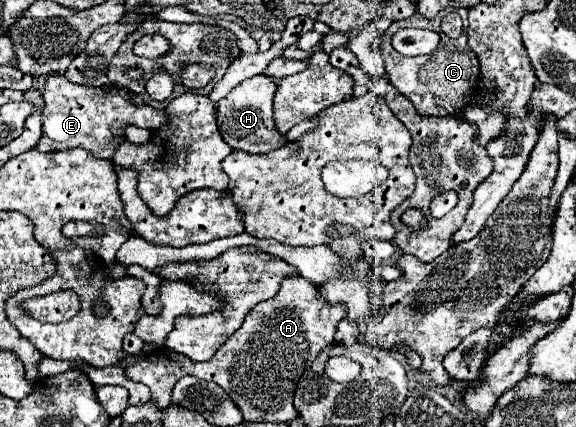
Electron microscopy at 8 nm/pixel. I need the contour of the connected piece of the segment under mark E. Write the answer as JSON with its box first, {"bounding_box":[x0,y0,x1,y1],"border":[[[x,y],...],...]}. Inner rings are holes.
{"bounding_box":[38,74,168,160],"border":[[[54,74],[46,80],[44,90],[44,110],[42,110],[42,138],[38,142],[40,152],[56,152],[68,148],[84,148],[96,158],[110,160],[116,152],[116,136],[124,138],[126,126],[134,124],[146,130],[158,130],[168,124],[168,114],[150,106],[138,106],[130,100],[130,90],[120,86],[78,86],[72,84],[66,76]]]}

